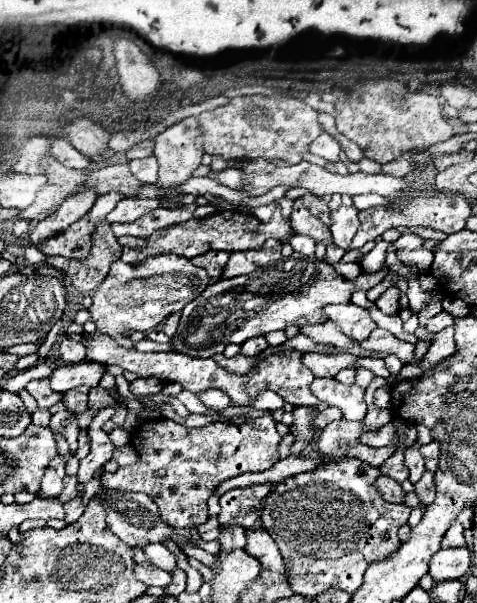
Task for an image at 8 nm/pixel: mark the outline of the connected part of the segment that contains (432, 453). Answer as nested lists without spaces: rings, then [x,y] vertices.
[[[432,441],[428,445],[422,445],[420,453],[422,453],[424,461],[426,461],[426,469],[436,471],[438,469],[438,455],[440,455],[440,447],[436,445],[436,441]]]

